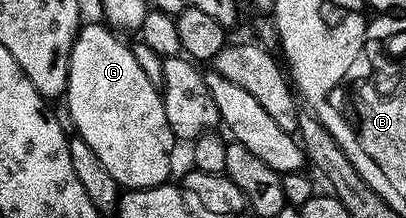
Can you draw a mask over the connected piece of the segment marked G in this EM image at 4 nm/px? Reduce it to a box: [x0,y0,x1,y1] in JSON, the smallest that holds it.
[64,21,176,192]

